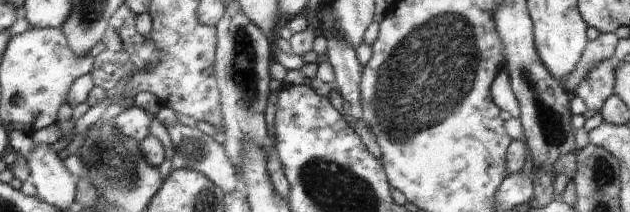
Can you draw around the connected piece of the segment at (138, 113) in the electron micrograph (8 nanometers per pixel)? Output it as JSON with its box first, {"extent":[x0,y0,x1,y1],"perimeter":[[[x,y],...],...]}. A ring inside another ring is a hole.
{"extent":[113,105,153,143],"perimeter":[[[133,105],[125,108],[113,121],[121,135],[141,143],[150,135],[153,119],[151,113]]]}

